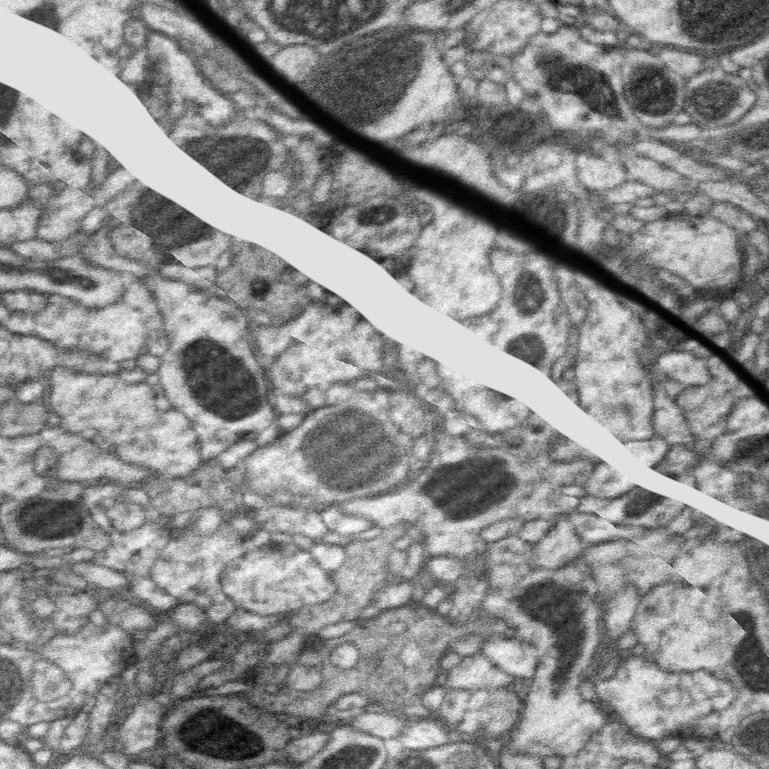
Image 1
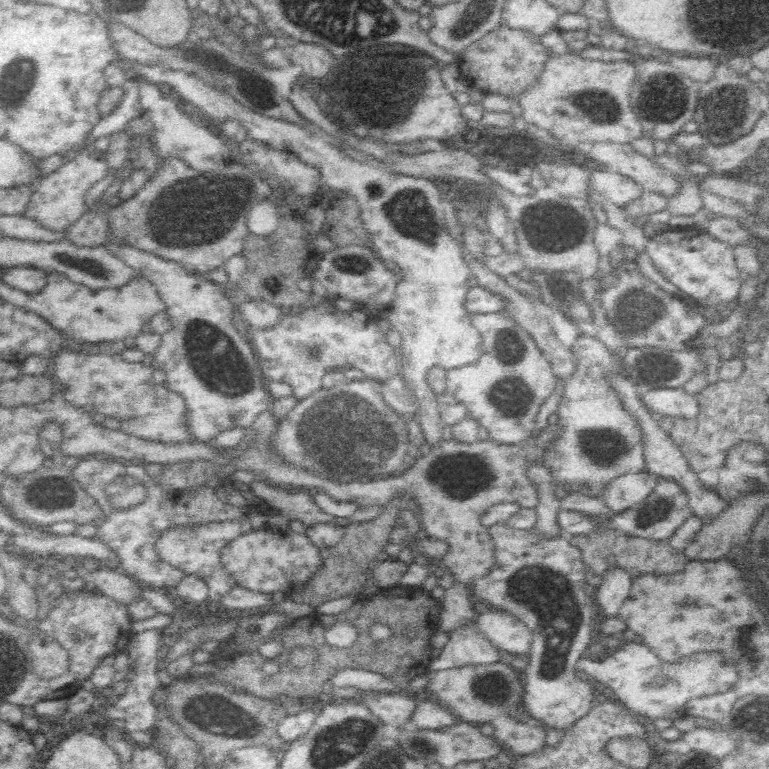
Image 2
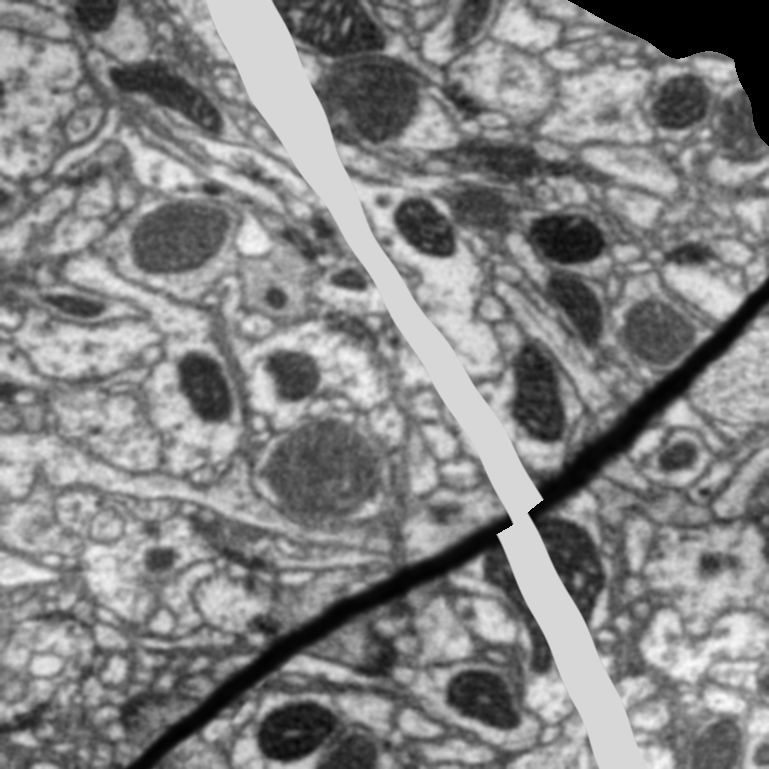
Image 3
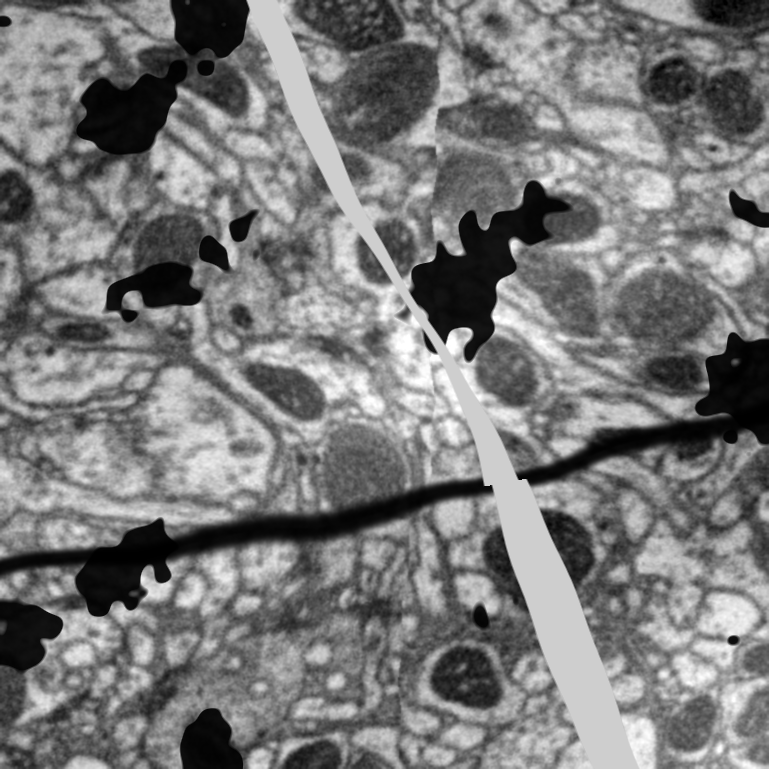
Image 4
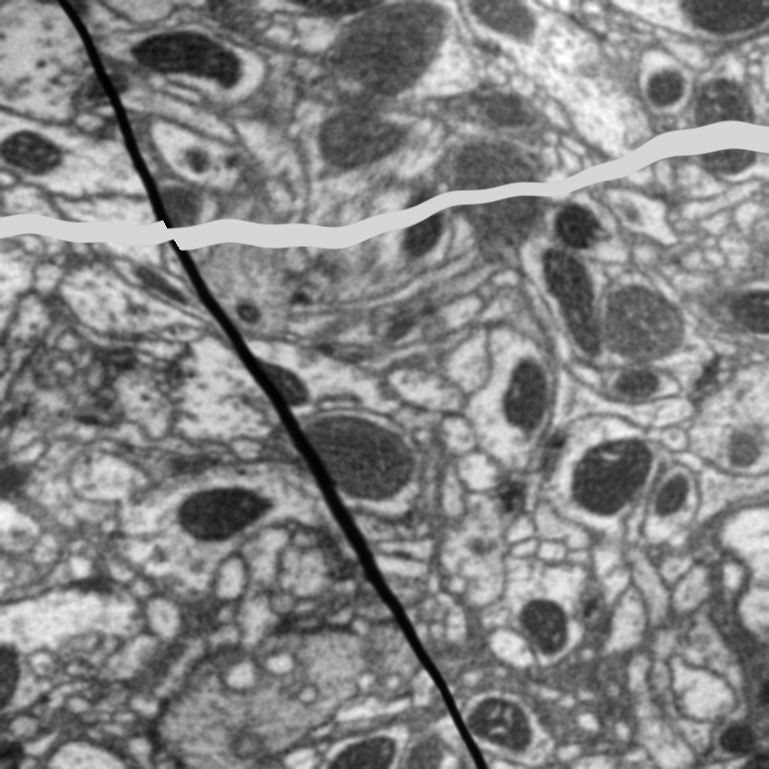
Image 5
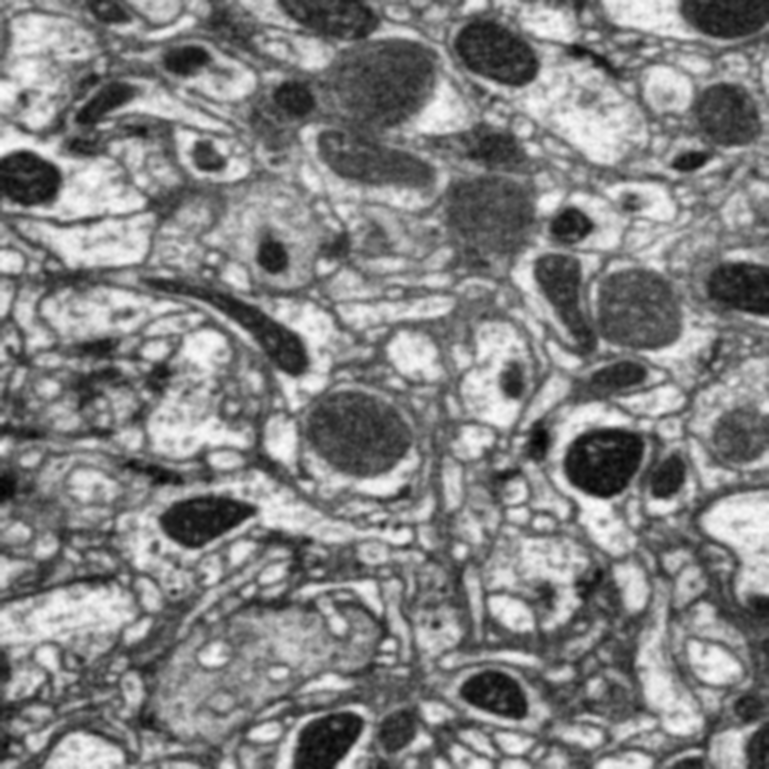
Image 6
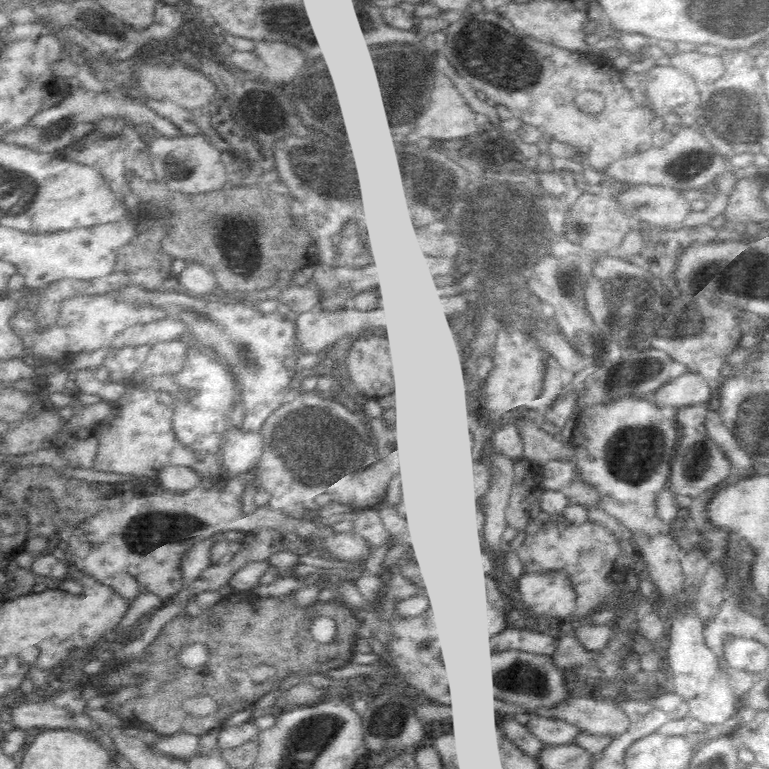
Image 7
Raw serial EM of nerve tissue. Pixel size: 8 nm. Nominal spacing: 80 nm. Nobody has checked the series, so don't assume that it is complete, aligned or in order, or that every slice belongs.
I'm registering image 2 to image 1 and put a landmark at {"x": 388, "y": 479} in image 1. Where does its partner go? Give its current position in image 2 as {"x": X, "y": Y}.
{"x": 382, "y": 463}

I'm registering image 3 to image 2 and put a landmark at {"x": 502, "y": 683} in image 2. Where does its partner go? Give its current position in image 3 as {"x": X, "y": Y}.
{"x": 488, "y": 686}

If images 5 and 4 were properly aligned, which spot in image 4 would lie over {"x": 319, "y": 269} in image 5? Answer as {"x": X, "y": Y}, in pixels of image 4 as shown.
{"x": 303, "y": 256}

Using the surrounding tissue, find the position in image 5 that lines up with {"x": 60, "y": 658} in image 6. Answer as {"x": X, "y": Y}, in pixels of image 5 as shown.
{"x": 58, "y": 666}

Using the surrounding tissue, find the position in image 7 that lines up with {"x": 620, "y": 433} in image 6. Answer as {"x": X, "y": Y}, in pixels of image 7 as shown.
{"x": 649, "y": 423}

